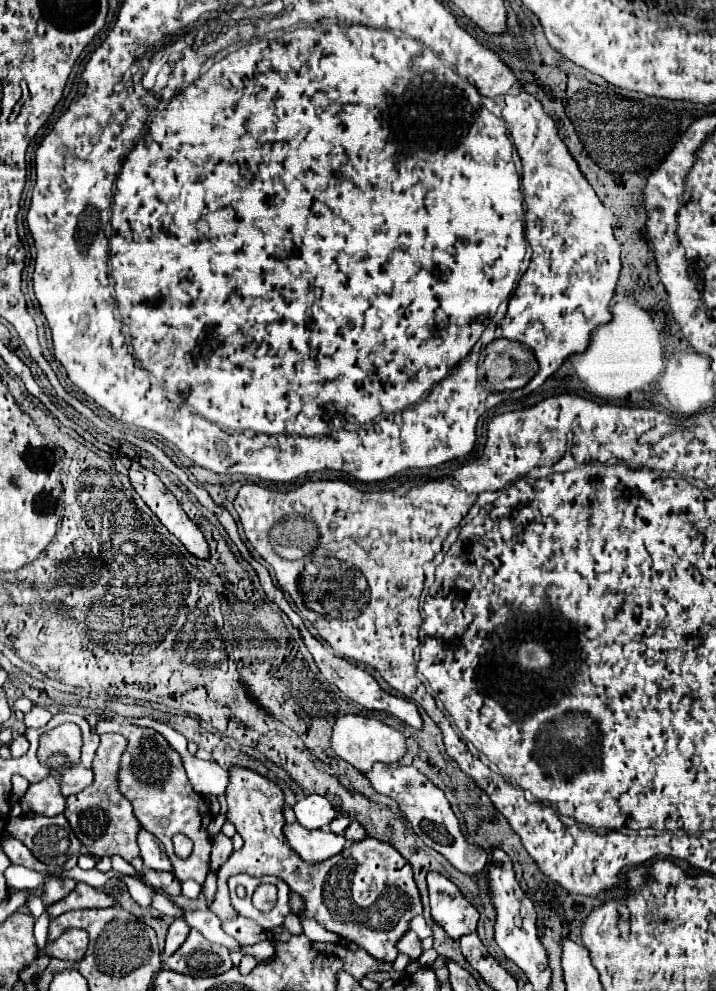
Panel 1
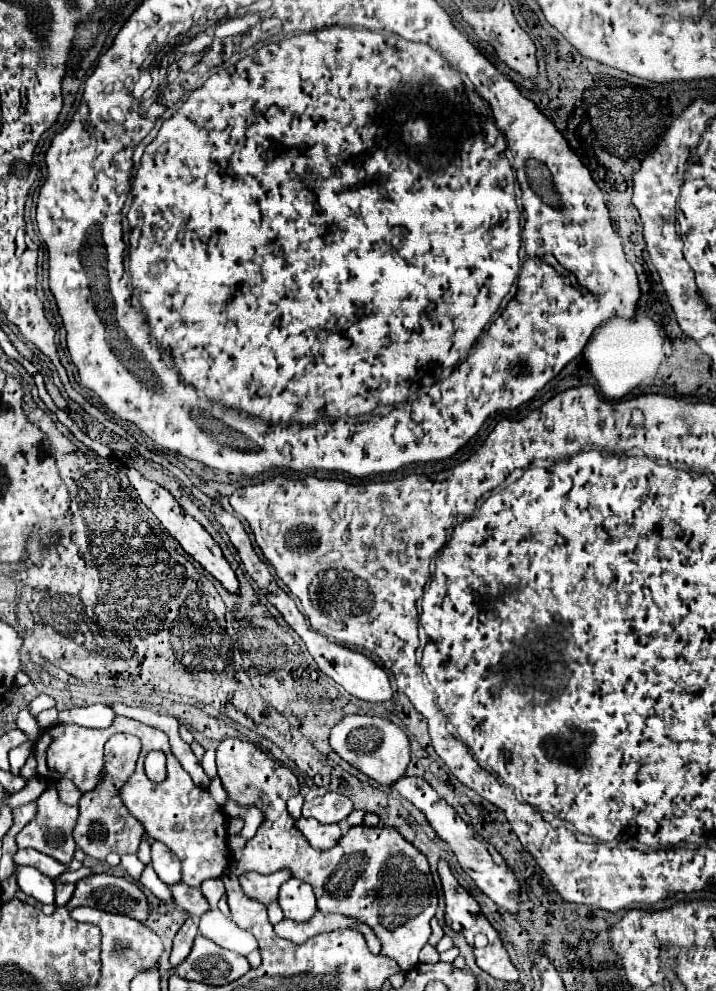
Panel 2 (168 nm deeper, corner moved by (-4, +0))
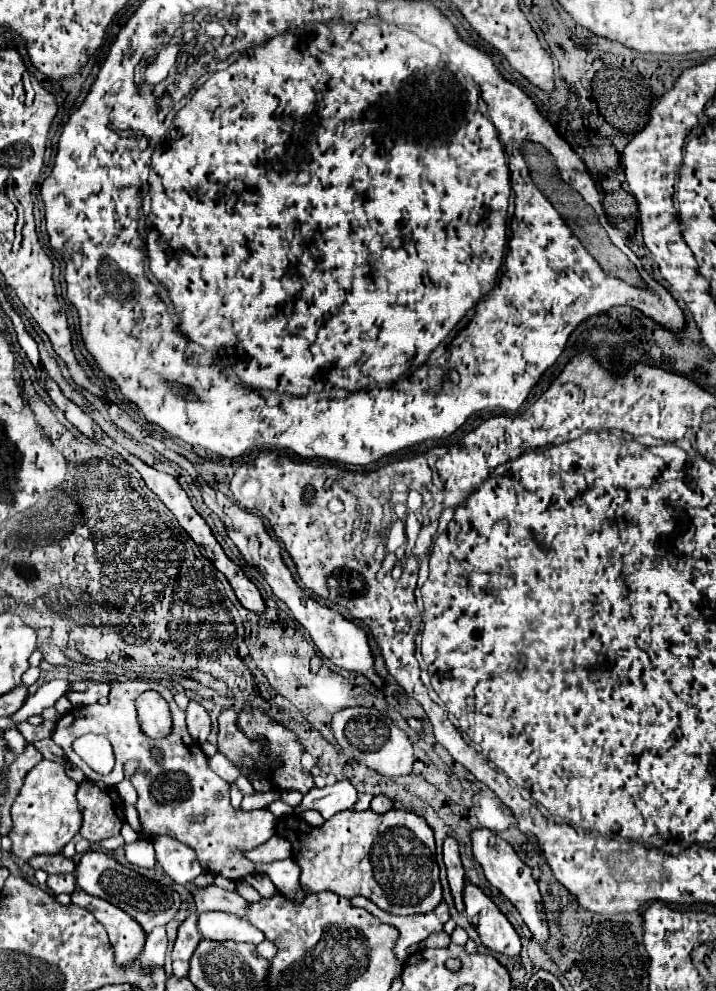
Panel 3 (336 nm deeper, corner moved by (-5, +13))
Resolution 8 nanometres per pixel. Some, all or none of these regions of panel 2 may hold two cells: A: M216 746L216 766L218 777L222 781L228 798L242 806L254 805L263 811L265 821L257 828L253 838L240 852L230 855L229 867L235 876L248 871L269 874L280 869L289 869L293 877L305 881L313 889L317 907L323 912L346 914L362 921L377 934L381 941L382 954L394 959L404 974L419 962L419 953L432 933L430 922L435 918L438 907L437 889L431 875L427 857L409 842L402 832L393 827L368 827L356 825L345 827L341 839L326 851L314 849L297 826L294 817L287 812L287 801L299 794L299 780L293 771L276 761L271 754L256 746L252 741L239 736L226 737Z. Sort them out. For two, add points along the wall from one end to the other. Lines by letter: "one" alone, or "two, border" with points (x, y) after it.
A: one

